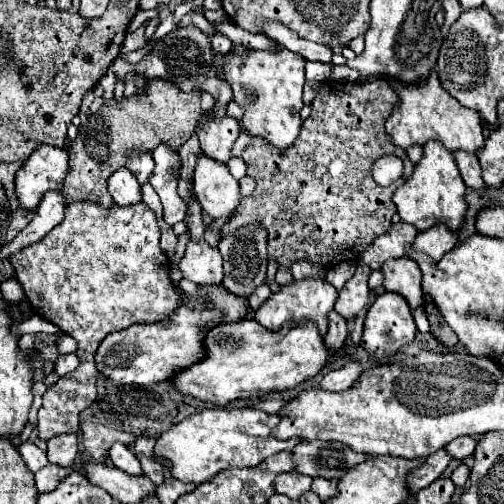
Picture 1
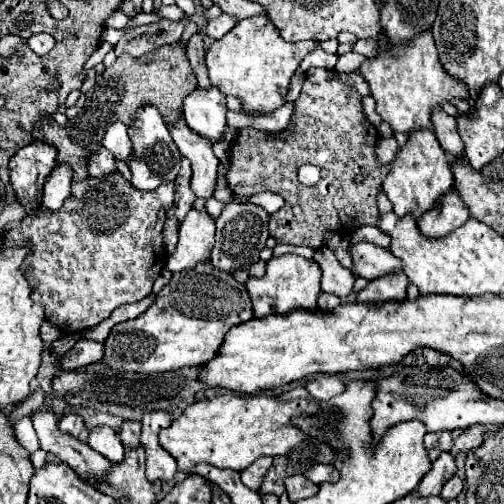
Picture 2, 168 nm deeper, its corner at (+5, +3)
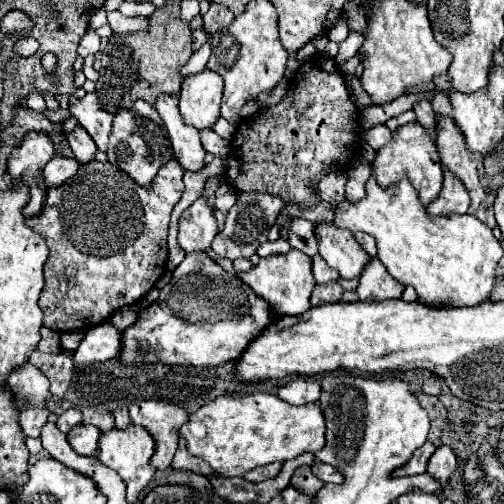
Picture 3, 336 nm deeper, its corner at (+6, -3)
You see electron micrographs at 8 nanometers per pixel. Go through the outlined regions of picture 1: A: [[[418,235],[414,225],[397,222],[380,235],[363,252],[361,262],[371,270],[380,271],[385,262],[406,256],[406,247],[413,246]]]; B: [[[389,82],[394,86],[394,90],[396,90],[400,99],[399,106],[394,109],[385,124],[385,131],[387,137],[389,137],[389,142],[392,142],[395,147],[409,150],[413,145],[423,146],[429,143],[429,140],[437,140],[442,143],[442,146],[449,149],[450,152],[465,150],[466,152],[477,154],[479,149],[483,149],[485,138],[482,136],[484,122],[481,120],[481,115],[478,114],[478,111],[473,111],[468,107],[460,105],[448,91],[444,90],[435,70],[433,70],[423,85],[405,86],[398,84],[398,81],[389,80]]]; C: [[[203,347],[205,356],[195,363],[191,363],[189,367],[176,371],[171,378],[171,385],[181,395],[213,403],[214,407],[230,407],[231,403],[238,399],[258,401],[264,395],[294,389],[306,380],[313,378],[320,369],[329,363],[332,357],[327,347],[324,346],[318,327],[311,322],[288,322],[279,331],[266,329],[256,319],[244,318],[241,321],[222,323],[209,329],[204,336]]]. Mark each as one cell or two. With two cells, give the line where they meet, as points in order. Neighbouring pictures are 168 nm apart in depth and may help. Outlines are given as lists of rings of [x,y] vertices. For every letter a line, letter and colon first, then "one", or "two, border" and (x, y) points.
A: one
B: one
C: one

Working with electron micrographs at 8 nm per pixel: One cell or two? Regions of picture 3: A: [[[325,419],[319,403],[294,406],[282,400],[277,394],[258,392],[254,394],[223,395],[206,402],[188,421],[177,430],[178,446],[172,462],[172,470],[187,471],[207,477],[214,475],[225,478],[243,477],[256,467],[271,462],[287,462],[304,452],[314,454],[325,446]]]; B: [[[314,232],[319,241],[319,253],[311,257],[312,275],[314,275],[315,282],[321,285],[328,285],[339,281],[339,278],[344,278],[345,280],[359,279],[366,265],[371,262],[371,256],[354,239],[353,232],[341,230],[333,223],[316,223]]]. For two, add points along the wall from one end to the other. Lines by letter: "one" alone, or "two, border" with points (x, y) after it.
A: two, border (179, 439), (182, 438), (184, 440), (185, 448), (190, 453), (201, 457), (216, 473)
B: two, border (319, 253), (330, 265), (341, 277)

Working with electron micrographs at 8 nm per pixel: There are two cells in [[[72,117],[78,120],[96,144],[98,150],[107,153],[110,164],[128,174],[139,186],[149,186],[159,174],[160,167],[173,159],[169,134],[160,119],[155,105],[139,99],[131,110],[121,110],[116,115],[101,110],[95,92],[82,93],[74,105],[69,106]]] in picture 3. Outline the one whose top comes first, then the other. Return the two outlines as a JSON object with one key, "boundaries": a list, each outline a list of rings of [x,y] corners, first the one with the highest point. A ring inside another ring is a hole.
{"boundaries":[[[[95,92],[80,94],[78,101],[69,106],[69,111],[80,123],[79,127],[84,128],[92,138],[98,150],[107,153],[113,117],[100,109]]],[[[139,99],[131,110],[121,110],[112,117],[112,134],[107,150],[110,164],[128,174],[139,186],[149,186],[159,174],[160,167],[173,159],[169,134],[155,105]]]]}

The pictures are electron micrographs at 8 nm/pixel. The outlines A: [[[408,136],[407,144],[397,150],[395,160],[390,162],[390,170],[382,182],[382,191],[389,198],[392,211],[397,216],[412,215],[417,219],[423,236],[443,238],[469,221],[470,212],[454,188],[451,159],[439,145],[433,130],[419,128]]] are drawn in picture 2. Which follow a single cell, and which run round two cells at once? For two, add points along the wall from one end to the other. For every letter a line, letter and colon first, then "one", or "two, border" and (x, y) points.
A: two, border (453, 187), (445, 191), (438, 198), (435, 205), (425, 211), (418, 219)

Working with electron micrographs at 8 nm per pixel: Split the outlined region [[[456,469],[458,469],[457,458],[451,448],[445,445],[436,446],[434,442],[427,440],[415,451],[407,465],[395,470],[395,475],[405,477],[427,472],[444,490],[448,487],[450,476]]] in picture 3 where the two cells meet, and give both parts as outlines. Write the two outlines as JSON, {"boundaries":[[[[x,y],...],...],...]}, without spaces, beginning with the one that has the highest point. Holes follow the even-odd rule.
{"boundaries":[[[[427,440],[423,446],[420,446],[420,448],[415,451],[414,455],[412,455],[411,461],[407,462],[407,465],[403,466],[401,469],[395,470],[395,475],[405,477],[426,473],[427,464],[437,448],[438,446],[436,446],[434,442]]],[[[438,446],[427,464],[427,473],[440,483],[441,489],[448,487],[450,476],[458,469],[457,458],[449,446]]]]}

